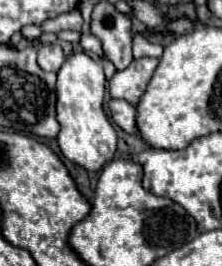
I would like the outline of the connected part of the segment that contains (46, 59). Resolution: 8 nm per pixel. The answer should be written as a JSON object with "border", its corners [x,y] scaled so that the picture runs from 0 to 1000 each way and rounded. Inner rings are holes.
{"border":[[[212,165],[167,188],[167,241],[203,271],[257,271],[257,256],[275,256],[284,233],[293,233],[293,203],[266,165]]]}

